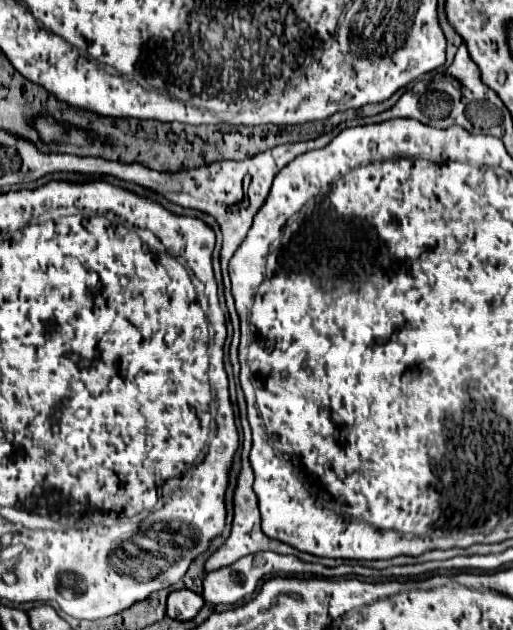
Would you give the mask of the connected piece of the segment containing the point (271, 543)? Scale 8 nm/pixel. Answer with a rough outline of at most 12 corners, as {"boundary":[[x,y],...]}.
{"boundary":[[243,456],[233,496],[229,538],[207,558],[203,570],[229,566],[263,550],[303,554],[261,532],[253,472]]}

